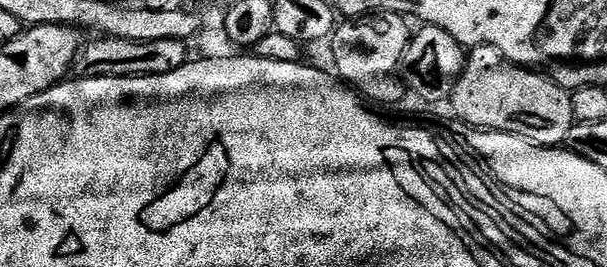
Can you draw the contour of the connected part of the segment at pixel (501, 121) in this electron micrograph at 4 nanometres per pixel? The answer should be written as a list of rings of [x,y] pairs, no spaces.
[[[475,45],[469,50],[466,66],[462,68],[462,74],[452,94],[453,101],[454,113],[458,116],[455,118],[461,124],[496,133],[511,133],[543,147],[561,146],[568,131],[576,123],[572,115],[572,99],[567,90],[541,72],[523,69],[521,65],[513,65],[500,55],[500,51],[496,51],[496,47],[487,45]]]

